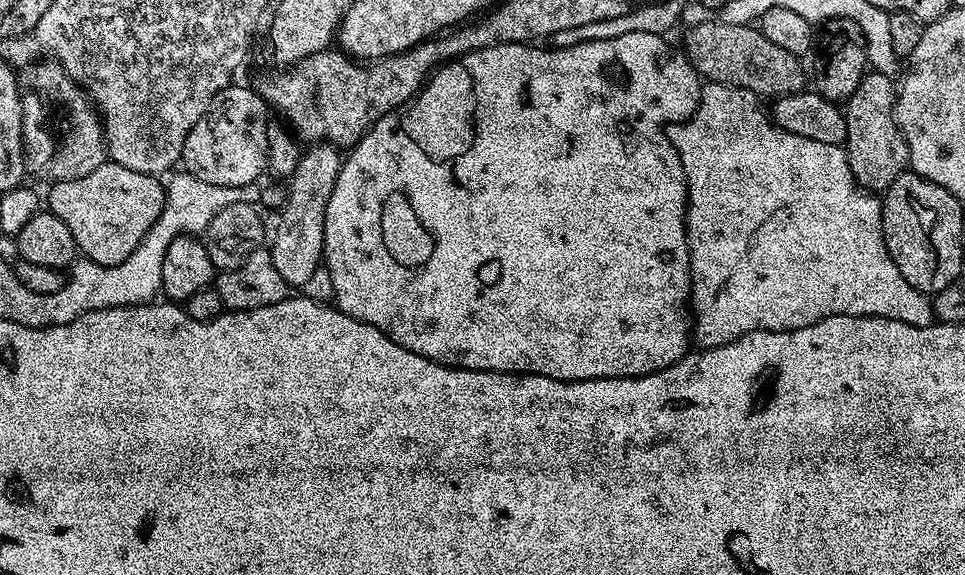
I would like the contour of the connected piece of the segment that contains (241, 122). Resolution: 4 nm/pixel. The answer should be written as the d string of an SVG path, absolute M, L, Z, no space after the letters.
M239 82L233 83L231 86L227 88L223 88L221 92L219 92L214 99L210 102L210 106L206 110L206 114L202 114L202 118L198 118L198 122L194 122L194 130L190 130L190 134L186 134L186 142L184 143L184 154L182 157L183 167L191 174L191 176L197 176L202 182L206 182L207 184L213 184L214 186L222 186L223 188L229 188L230 186L246 186L247 184L255 184L261 178L260 175L265 175L266 169L268 167L268 147L266 146L266 130L268 129L270 123L270 109L267 104L264 102L264 97L260 95L259 91L255 87L252 88L243 88Z

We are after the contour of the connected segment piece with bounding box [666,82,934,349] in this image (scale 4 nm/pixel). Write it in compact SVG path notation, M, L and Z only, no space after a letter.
M705 83L700 90L700 105L696 108L696 112L684 121L683 124L670 124L666 131L670 142L674 146L674 150L680 155L682 162L682 170L684 177L688 183L688 207L686 209L686 227L688 229L688 253L690 254L690 270L692 271L692 295L690 297L690 312L694 317L694 340L696 340L701 349L717 348L723 344L734 342L738 338L742 338L751 332L793 332L799 328L805 328L811 324L816 324L820 320L825 320L831 316L881 316L882 318L890 318L898 322L906 322L910 326L918 326L925 328L934 323L934 313L932 310L931 299L925 293L914 290L914 286L910 286L910 282L906 282L906 278L902 278L902 274L898 274L898 266L894 266L894 258L890 258L890 254L886 250L886 242L884 241L884 231L882 230L882 210L880 209L881 197L873 194L860 187L856 183L854 174L848 165L848 153L841 145L827 144L826 142L814 142L814 138L802 138L798 134L790 134L786 130L782 130L776 125L775 120L763 108L761 97L755 92L751 92L748 88L735 88L729 84L713 84Z

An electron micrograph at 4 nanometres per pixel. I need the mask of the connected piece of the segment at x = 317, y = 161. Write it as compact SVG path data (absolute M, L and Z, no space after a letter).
M316 144L303 151L288 182L287 204L279 213L276 234L269 252L278 274L290 288L302 288L320 268L324 257L325 216L334 182L340 173L342 156L335 145Z

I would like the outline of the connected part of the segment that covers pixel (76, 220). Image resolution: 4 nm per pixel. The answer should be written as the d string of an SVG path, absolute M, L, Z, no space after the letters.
M105 162L98 166L98 170L86 174L86 178L74 178L73 180L58 180L51 186L46 196L47 211L52 212L62 222L70 234L74 234L74 242L77 249L87 259L98 262L102 266L118 266L118 262L126 262L130 254L134 254L136 247L146 238L146 234L158 222L166 203L166 188L159 184L153 174L142 174L138 170L126 170L126 166Z

